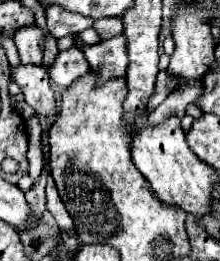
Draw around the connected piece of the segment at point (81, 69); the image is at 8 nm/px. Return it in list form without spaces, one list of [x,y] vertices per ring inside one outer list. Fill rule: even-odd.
[[[76,46],[62,50],[56,60],[50,64],[48,74],[50,80],[56,82],[62,88],[68,88],[68,84],[72,84],[76,78],[84,76],[90,70],[90,64],[86,60],[86,56],[82,54],[82,50],[78,50]]]

